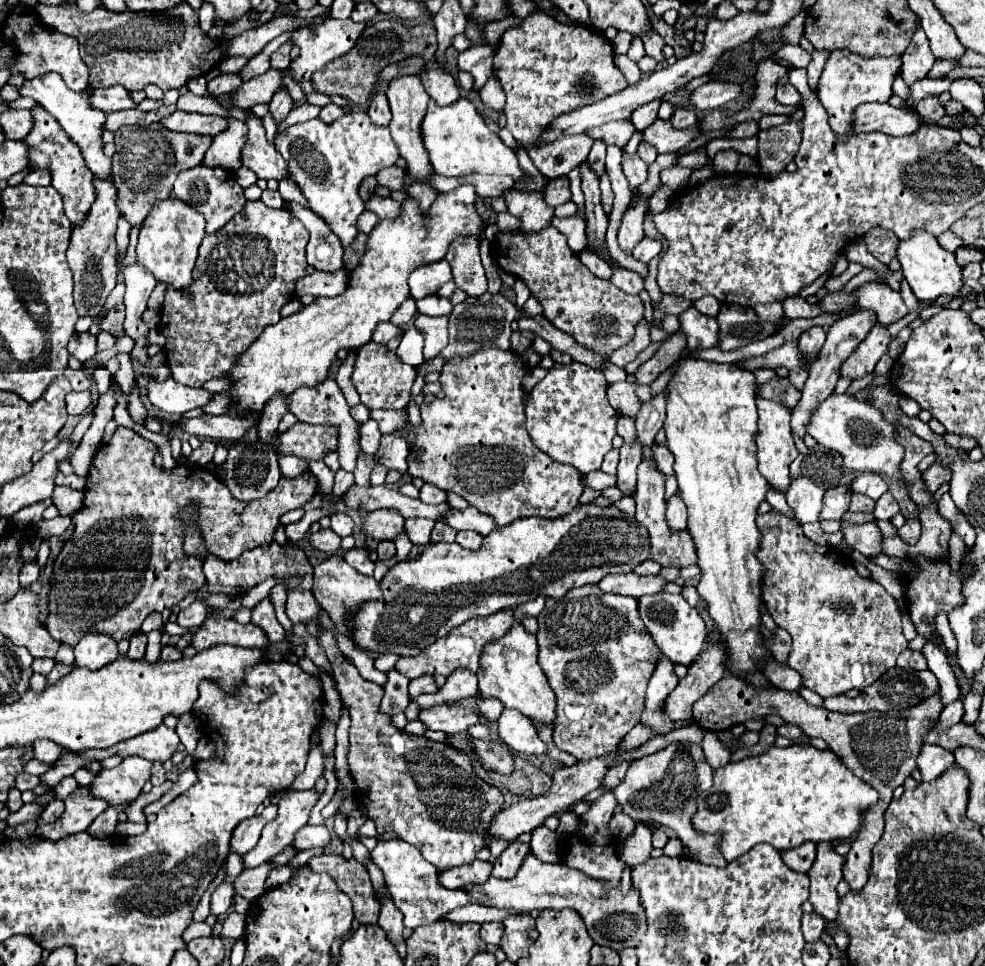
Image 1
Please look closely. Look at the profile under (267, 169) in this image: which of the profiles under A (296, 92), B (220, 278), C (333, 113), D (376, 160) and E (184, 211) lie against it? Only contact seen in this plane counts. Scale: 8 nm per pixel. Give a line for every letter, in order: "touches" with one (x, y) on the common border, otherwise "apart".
A: apart
B: apart
C: apart
D: touches (283, 158)
E: apart

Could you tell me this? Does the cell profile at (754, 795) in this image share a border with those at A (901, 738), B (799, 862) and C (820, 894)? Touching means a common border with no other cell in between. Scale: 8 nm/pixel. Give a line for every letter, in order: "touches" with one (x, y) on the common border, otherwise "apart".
A: touches (859, 778)
B: touches (799, 845)
C: touches (826, 841)

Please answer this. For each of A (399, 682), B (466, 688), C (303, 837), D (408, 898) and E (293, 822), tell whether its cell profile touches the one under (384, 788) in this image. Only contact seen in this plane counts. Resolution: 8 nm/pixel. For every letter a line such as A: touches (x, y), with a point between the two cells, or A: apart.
A: touches (380, 704)
B: apart
C: apart
D: touches (420, 853)
E: apart

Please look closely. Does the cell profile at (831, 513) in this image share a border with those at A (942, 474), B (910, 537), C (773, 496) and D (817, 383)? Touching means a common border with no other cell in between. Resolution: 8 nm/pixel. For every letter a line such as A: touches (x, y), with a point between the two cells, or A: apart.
A: apart
B: apart
C: apart
D: apart

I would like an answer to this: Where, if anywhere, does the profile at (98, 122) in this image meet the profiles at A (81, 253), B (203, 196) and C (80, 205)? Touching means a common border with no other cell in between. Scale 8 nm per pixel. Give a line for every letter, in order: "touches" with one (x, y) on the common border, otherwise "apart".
A: touches (102, 179)
B: apart
C: touches (69, 138)

